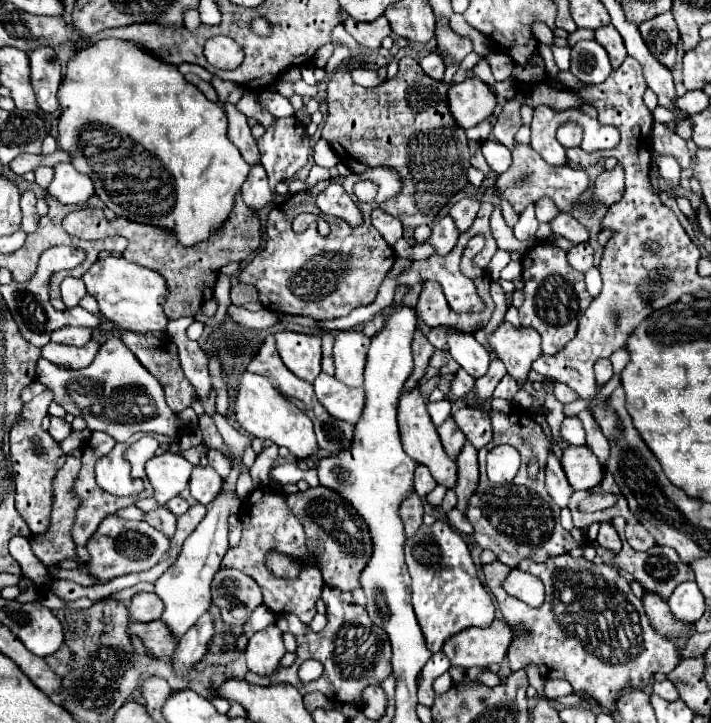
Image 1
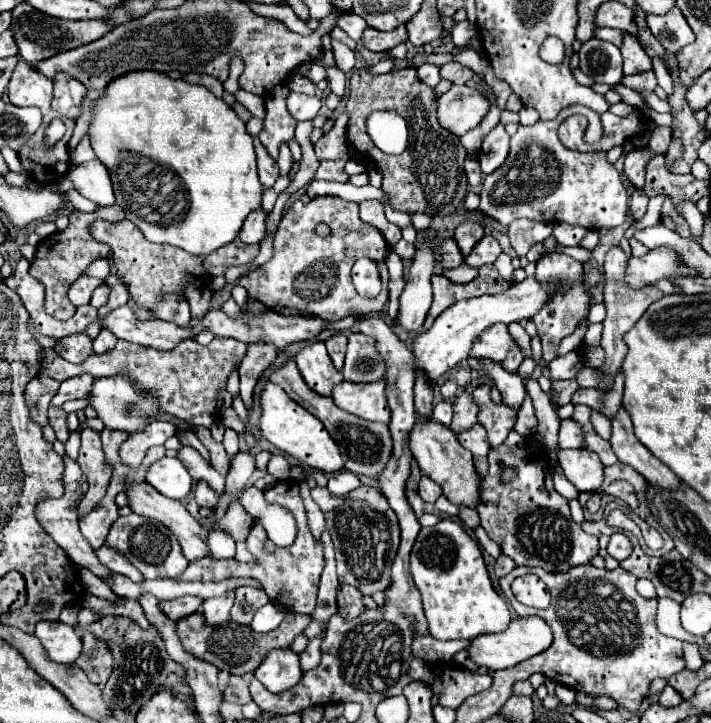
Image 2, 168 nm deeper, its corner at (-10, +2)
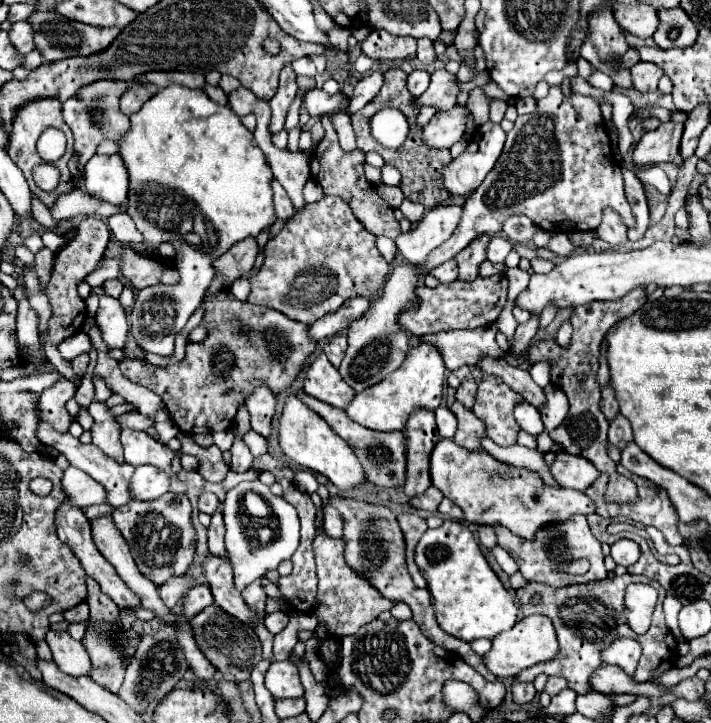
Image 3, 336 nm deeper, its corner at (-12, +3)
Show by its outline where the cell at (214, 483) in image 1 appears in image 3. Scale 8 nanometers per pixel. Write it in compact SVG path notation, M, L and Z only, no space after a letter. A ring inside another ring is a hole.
M204 492L204 494L200 496L200 500L198 500L200 512L204 512L204 514L208 514L208 516L212 516L212 514L216 512L218 504L220 504L220 500L218 500L212 492Z

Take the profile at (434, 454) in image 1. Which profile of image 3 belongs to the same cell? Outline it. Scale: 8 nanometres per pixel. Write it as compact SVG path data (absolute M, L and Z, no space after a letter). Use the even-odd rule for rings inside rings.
M440 440L430 456L432 484L462 508L464 518L478 526L504 526L512 534L534 540L536 532L550 524L564 524L572 514L596 512L594 502L580 490L564 490L548 486L542 478L528 470L498 462L486 450L464 450L454 440Z

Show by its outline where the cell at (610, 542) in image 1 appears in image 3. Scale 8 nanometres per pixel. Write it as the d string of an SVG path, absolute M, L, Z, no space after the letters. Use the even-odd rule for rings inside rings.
M622 538L622 540L618 540L618 542L612 544L612 558L614 558L616 564L628 568L628 566L632 566L632 564L638 562L638 558L640 558L640 546L636 542L632 542L632 540Z

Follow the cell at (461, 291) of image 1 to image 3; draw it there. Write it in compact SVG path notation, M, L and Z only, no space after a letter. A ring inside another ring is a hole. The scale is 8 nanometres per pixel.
M494 236L492 242L490 242L490 246L488 246L488 260L494 262L494 264L498 264L498 262L502 264L506 260L506 256L508 256L510 250L512 250L512 244L508 240L504 240L500 236Z

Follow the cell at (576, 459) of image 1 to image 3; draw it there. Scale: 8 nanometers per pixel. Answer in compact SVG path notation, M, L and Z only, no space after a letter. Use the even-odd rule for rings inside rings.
M556 452L556 460L550 466L550 472L558 486L574 490L586 490L596 480L596 476L600 476L592 462L568 452Z

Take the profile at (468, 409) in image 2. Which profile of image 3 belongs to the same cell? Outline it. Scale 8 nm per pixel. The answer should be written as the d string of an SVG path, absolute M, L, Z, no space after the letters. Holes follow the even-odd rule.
M464 378L462 380L462 384L458 386L458 390L456 390L456 400L460 402L460 404L464 404L466 408L472 408L472 404L476 402L474 400L474 396L476 396L476 380L474 378Z

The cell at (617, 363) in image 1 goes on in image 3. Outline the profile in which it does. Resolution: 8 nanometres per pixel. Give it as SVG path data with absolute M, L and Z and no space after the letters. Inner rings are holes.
M616 416L618 424L610 424L610 432L608 432L608 440L612 446L616 448L626 448L626 444L632 442L632 428L628 424L628 420L624 420L624 416Z

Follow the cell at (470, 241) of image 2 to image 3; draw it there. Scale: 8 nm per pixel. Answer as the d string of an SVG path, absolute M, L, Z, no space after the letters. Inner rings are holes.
M490 236L476 238L476 242L468 244L468 248L464 252L460 252L460 256L456 256L456 262L458 262L458 280L472 282L478 276L480 264L486 260L488 244L490 244Z

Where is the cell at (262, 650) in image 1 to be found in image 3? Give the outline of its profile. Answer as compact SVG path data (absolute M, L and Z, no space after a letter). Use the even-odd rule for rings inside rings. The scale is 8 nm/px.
M290 660L284 662L274 662L270 664L266 672L266 688L276 700L286 700L286 698L300 698L304 694L304 688L300 684L298 668Z

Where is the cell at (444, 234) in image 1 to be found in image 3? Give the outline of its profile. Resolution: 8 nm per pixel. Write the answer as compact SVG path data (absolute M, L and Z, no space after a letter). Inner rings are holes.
M448 260L440 266L436 266L432 272L430 272L434 278L438 278L442 284L448 284L448 282L454 282L458 276L456 276L456 260Z

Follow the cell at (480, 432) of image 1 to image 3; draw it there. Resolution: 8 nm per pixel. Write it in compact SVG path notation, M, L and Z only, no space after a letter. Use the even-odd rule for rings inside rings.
M486 378L478 386L472 412L486 424L486 436L492 442L512 446L520 432L520 426L514 420L514 408L520 402L524 402L524 398L510 386L498 384L496 378Z

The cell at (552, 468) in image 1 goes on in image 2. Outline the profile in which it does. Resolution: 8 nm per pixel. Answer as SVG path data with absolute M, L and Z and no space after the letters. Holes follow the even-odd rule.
M534 377L528 379L524 385L526 385L526 391L530 393L530 397L534 401L534 407L536 407L536 417L538 417L536 433L542 437L546 449L558 451L558 427L560 427L560 421L558 421L558 415L556 415L556 409L552 405L550 397L540 389L540 385L538 385L538 381Z

